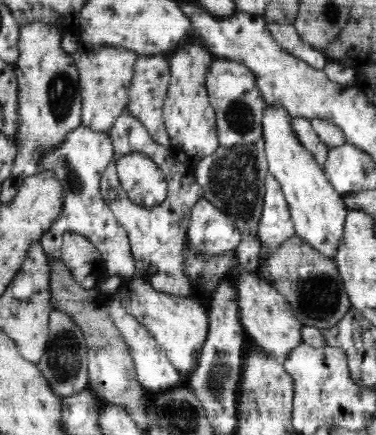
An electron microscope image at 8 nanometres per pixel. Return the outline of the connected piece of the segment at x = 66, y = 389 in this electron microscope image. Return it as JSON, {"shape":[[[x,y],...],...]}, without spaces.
{"shape":[[[55,310],[49,317],[49,337],[43,358],[37,364],[42,375],[49,381],[51,390],[60,397],[69,397],[88,387],[88,362],[86,339],[81,328],[66,313]]]}

